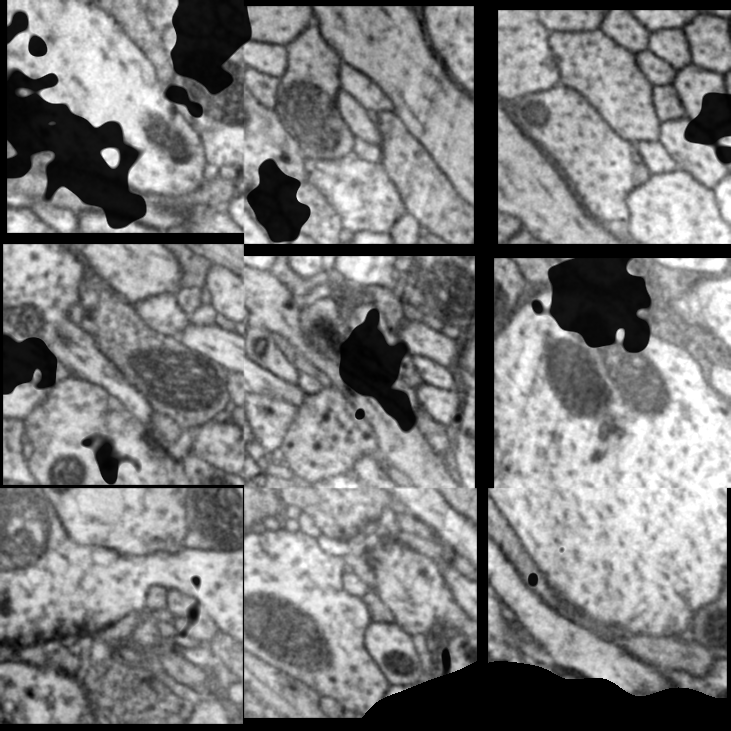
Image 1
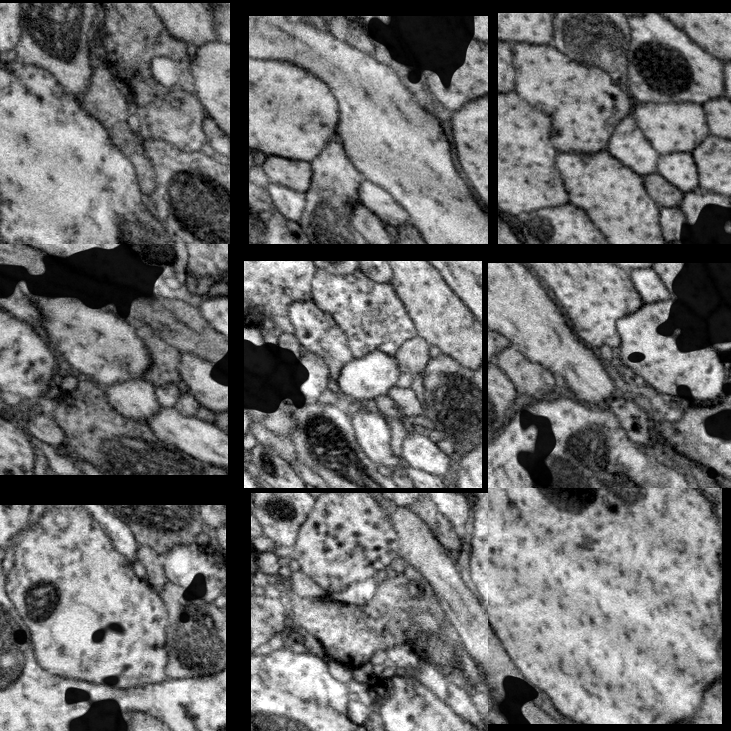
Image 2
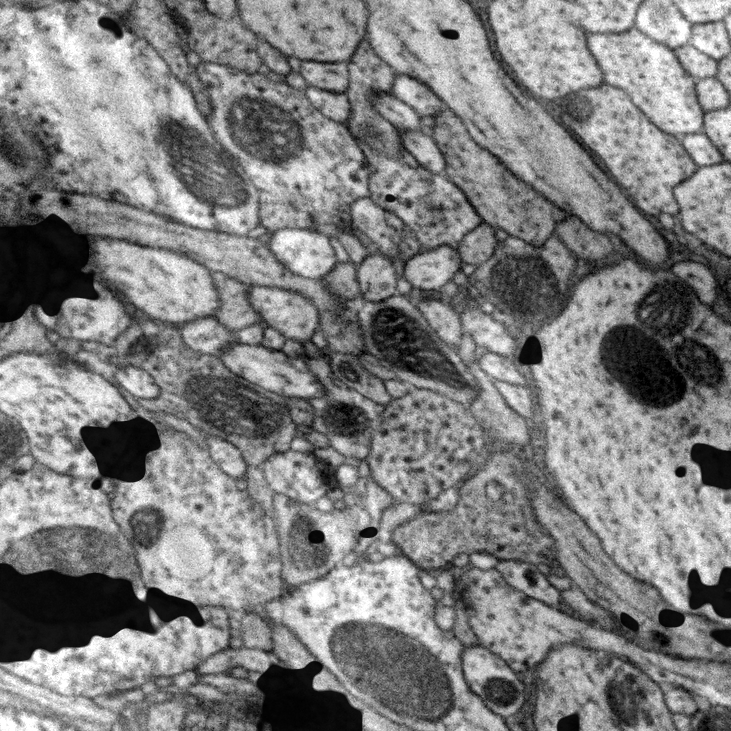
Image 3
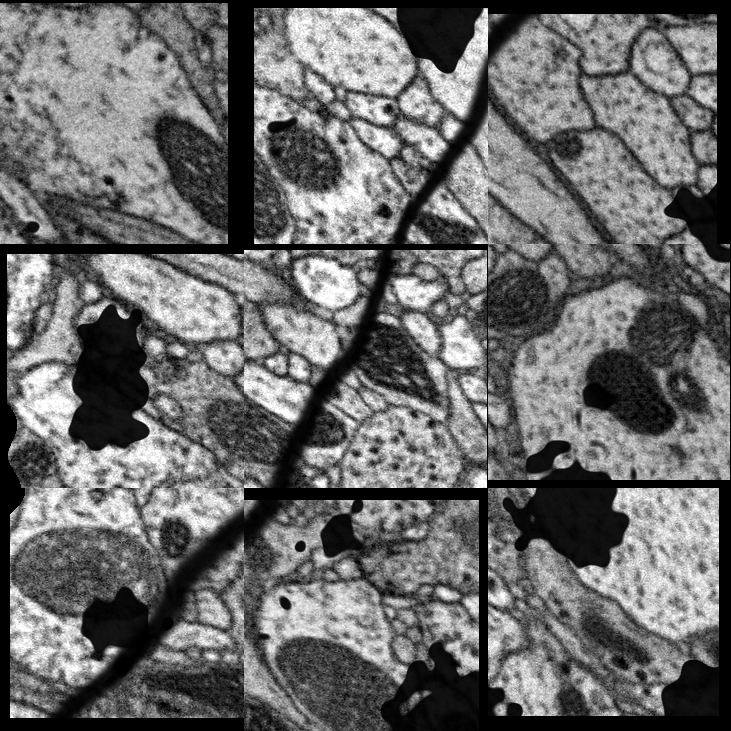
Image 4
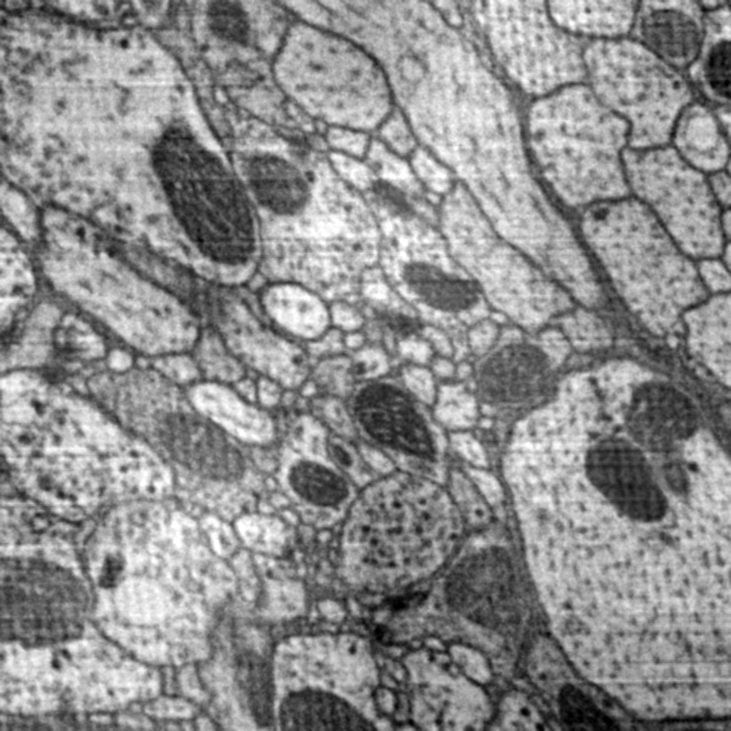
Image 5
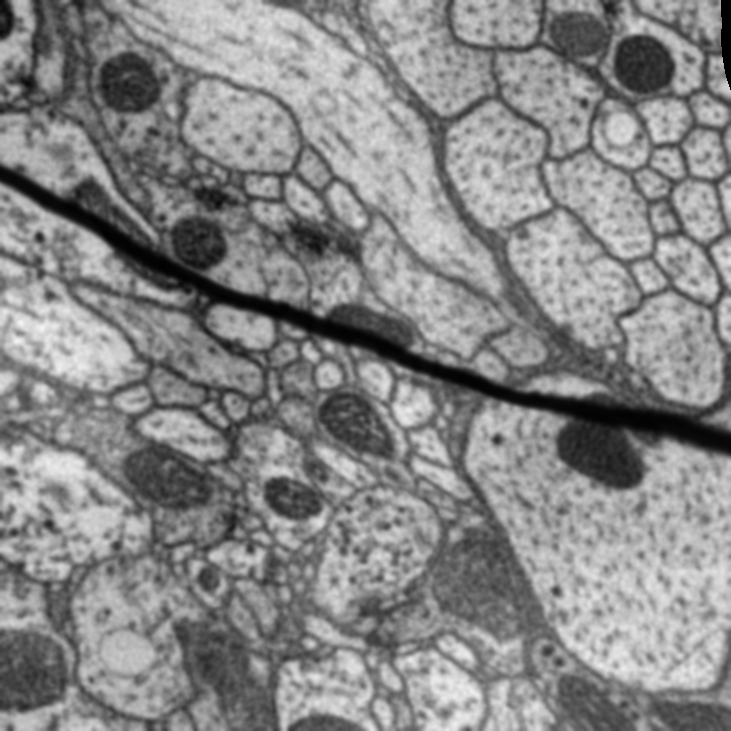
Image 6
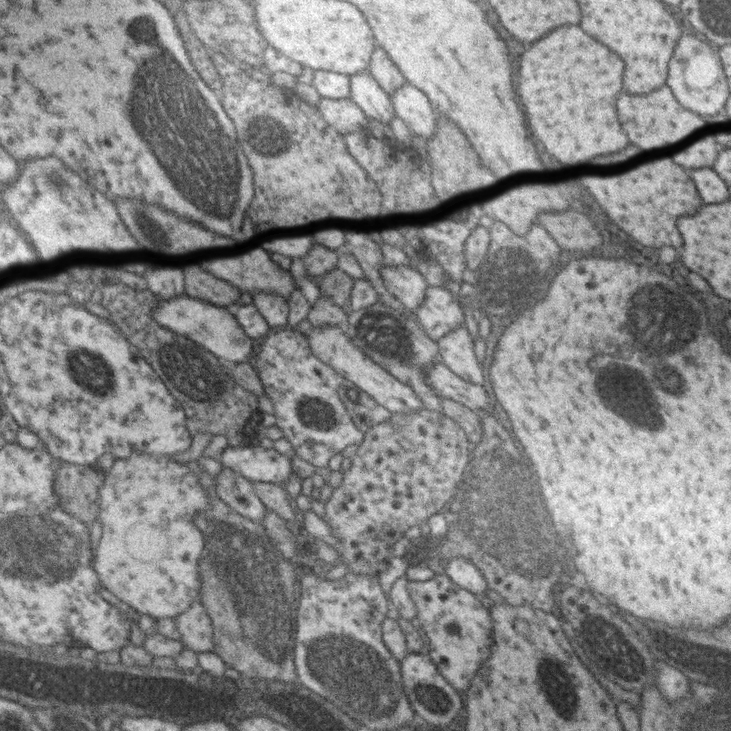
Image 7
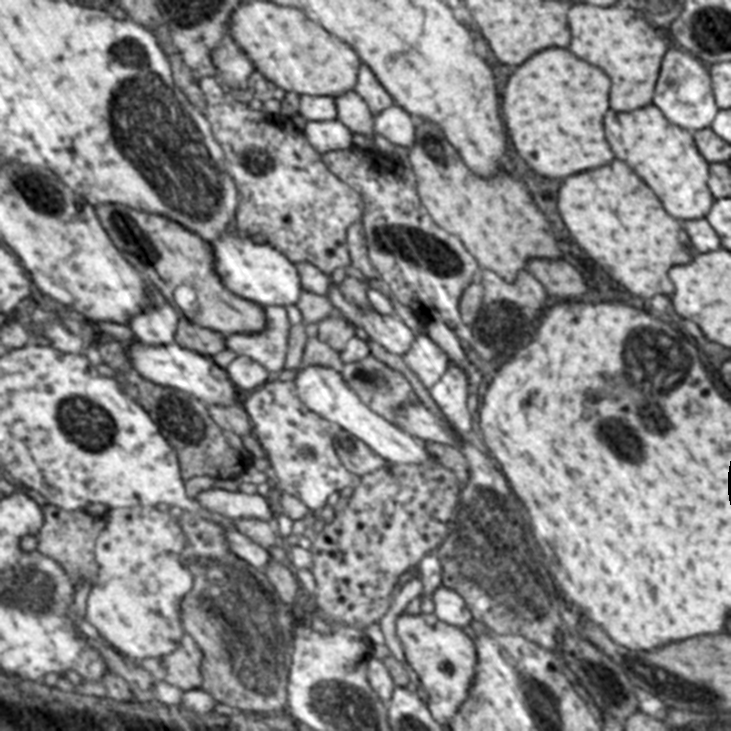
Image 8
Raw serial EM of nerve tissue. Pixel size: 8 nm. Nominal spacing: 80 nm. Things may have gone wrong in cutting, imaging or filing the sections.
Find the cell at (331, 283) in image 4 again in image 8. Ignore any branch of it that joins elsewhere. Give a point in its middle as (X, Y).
(263, 273)

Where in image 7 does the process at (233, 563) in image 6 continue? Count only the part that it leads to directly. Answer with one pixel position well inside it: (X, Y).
(257, 464)

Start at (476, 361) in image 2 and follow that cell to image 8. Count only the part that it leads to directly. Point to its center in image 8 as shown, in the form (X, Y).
(494, 220)

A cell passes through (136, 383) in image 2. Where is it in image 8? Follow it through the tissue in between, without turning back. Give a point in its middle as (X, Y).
(159, 326)

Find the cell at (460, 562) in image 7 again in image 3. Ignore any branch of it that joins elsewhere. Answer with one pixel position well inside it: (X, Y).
(527, 579)

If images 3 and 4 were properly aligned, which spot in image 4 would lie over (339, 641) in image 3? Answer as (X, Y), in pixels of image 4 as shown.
(287, 656)

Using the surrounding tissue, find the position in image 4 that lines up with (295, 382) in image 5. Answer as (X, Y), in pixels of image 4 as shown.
(326, 352)

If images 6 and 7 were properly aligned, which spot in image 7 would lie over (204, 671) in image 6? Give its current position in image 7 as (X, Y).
(225, 570)

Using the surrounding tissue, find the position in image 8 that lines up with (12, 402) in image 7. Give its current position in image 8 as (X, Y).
(6, 453)

